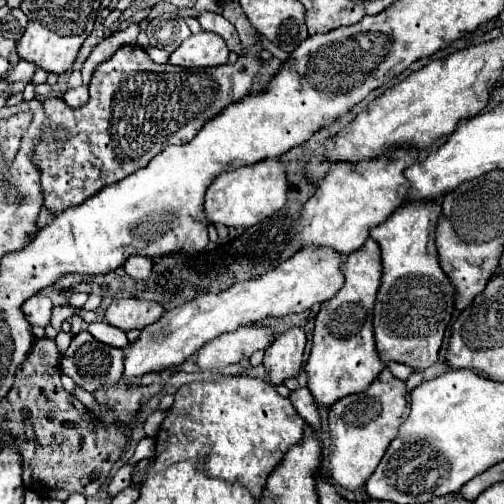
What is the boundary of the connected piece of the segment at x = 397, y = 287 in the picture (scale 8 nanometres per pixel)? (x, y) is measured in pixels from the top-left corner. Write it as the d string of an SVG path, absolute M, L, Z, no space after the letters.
M428 200L426 204L402 204L386 222L374 226L370 236L380 244L382 250L382 286L378 292L378 302L374 306L374 334L376 334L376 348L382 356L382 362L402 362L412 366L414 370L424 370L438 360L438 350L444 340L446 326L454 312L456 290L450 278L438 264L436 252L436 222L440 216L440 202Z

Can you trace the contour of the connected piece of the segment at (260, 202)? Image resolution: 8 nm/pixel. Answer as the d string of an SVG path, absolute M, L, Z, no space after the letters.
M278 158L242 166L238 170L220 174L210 184L206 192L206 220L208 224L224 224L224 226L234 226L234 228L254 226L286 204L286 192L288 192L286 170Z

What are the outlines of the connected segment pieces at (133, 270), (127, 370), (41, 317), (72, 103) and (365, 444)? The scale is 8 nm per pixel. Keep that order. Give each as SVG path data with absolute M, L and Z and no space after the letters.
M130 256L124 264L124 270L134 280L146 280L152 274L152 260L144 256Z
M302 248L290 260L274 270L248 282L238 282L218 294L204 294L188 304L172 308L162 318L140 332L140 340L124 350L124 380L140 378L148 372L164 368L180 368L186 358L196 354L206 342L224 332L232 332L246 324L256 324L268 316L286 316L304 312L316 304L330 300L344 284L342 256L330 248Z
M34 294L22 304L22 314L32 326L48 326L52 314L52 300L42 294Z
M80 86L80 88L74 88L74 90L66 90L66 94L62 98L70 108L80 108L88 102L88 88Z
M384 368L364 392L350 394L330 408L330 478L336 484L348 490L358 490L366 484L390 446L390 440L394 440L400 424L408 416L408 394L410 390L406 388L406 382L398 380L388 368Z

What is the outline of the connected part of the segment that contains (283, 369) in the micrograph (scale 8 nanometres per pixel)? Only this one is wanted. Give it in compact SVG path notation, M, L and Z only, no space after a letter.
M290 328L276 336L274 344L264 352L264 368L272 386L284 384L286 378L296 378L302 366L306 334L302 328Z

